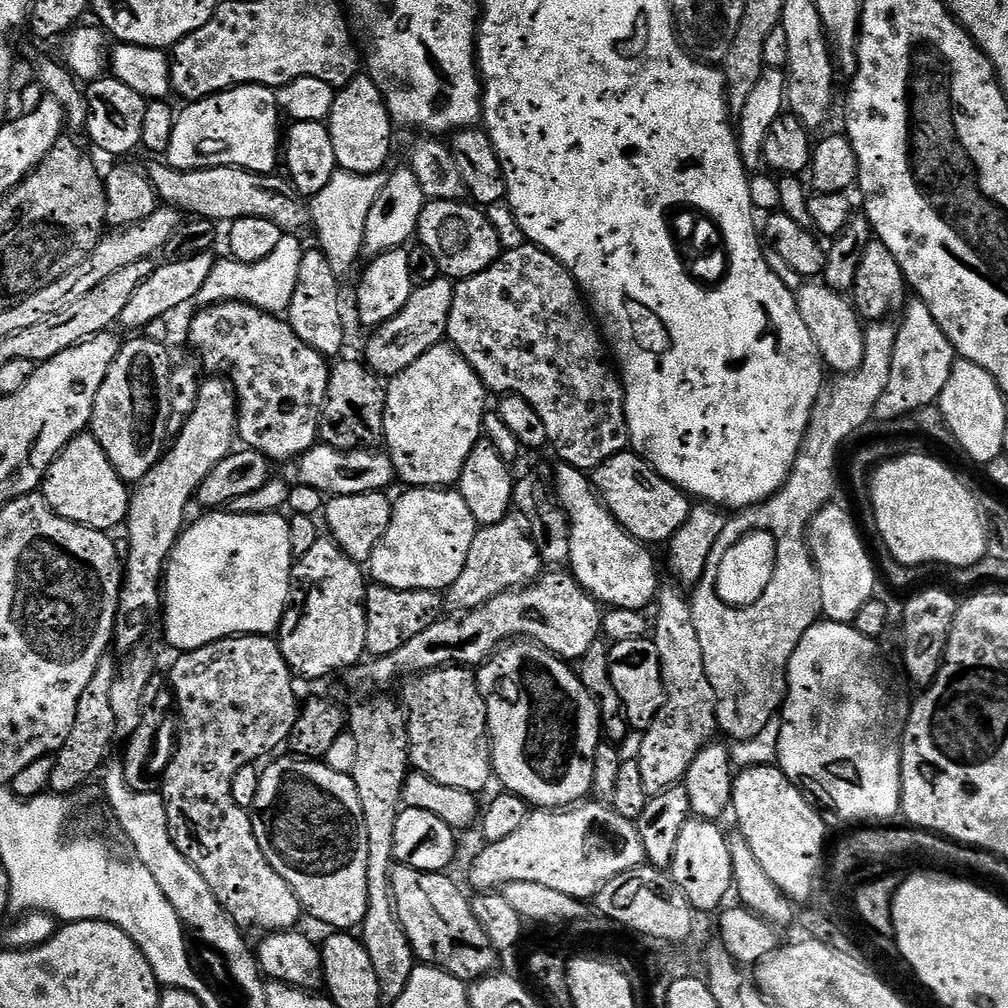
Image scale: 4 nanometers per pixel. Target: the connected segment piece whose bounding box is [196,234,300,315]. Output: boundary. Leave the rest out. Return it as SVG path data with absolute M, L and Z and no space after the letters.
M286 234L279 240L277 249L258 263L240 263L231 258L217 259L211 268L205 285L199 290L197 303L203 307L211 304L223 304L230 300L240 303L252 304L264 312L273 315L287 313L291 304L294 288L297 287L298 261L300 249L298 250L299 237L294 234Z

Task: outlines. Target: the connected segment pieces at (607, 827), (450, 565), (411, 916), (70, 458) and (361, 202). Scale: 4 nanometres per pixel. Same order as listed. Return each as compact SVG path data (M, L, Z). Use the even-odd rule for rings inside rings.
M584 802L579 806L569 807L567 810L529 811L526 822L522 822L522 826L518 826L518 830L514 830L514 834L510 834L510 838L502 838L502 842L494 842L493 844L485 843L483 847L484 849L477 854L476 861L473 862L472 869L468 872L468 880L476 887L476 890L500 890L503 889L504 885L514 882L538 882L538 886L550 886L550 890L558 890L561 894L570 894L585 902L591 901L599 892L600 887L606 882L610 882L610 878L618 878L618 874L622 874L626 870L634 870L645 863L644 847L642 846L642 838L636 829L636 821L622 818L622 814L618 814L609 805L595 802Z
M409 487L404 491L408 492L395 497L392 521L390 526L386 526L386 534L382 534L378 546L374 546L374 554L366 565L367 571L375 583L394 590L434 590L443 593L452 585L454 578L462 574L462 566L466 566L466 554L470 554L470 546L476 537L476 519L474 514L470 514L470 506L466 506L466 498L462 498L458 490Z
M397 863L392 870L392 901L396 904L396 916L402 922L402 930L406 930L406 938L410 938L410 946L421 965L441 968L454 978L475 982L497 971L498 953L490 938L486 938L482 922L474 918L471 899L467 895L464 897L463 890L450 877L443 872L423 872L414 870L408 864Z
M81 434L73 438L53 460L44 475L42 485L44 501L59 516L87 528L108 532L125 523L128 519L129 485L110 466L106 450L98 446L98 438Z
M337 171L326 182L326 186L310 200L310 224L316 227L316 236L320 239L319 247L329 260L330 266L340 278L356 264L356 259L364 252L364 231L366 230L366 214L370 214L370 206L374 206L374 198L382 194L382 186L386 186L388 176L377 174L363 176L353 172Z

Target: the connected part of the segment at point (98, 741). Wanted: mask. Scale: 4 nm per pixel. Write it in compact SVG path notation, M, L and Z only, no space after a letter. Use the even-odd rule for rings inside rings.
M110 652L99 659L98 669L94 672L82 696L78 700L78 713L75 714L74 726L70 736L55 753L54 769L51 770L48 788L51 793L67 795L75 793L96 770L97 772L107 761L108 750L116 740L116 719L110 701L111 687L118 671L117 657Z

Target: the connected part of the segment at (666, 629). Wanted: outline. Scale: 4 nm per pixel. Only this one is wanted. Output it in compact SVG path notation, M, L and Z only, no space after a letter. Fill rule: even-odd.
M675 582L661 583L654 601L654 608L657 608L656 620L654 616L654 623L650 628L650 639L658 646L658 662L665 670L671 671L666 676L662 710L658 710L658 718L654 718L651 726L639 737L638 759L642 766L642 779L649 796L657 796L659 792L665 792L666 789L681 783L685 774L690 770L690 762L694 762L694 758L698 758L698 754L707 744L713 743L715 736L712 735L717 735L718 732L716 695L714 686L710 686L708 675L703 668L702 642L698 642L698 630L694 630L694 614L689 593Z

